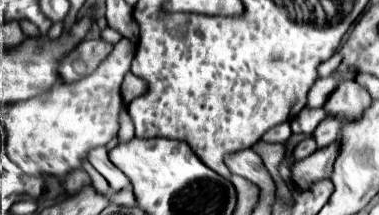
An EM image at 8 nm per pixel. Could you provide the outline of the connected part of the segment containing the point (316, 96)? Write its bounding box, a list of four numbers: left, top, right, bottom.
[307,73,341,107]

